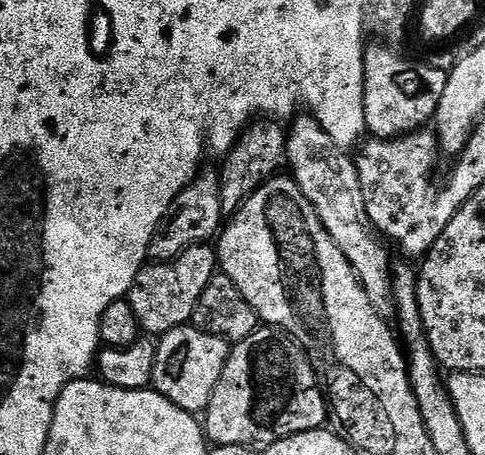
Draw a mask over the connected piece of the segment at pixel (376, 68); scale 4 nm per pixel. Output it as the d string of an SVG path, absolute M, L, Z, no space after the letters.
M371 45L366 46L363 54L363 94L365 95L365 123L367 124L367 133L372 138L381 141L391 141L394 137L404 137L410 133L420 132L424 127L430 126L435 120L435 112L437 107L441 103L441 95L445 95L445 83L447 82L448 70L434 69L431 65L422 65L419 61L410 61L407 57L398 57L391 49L386 49L383 45Z

